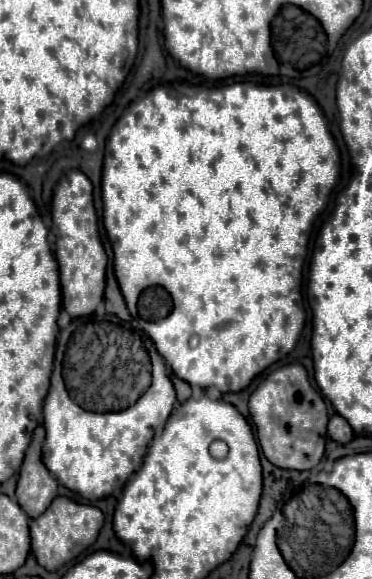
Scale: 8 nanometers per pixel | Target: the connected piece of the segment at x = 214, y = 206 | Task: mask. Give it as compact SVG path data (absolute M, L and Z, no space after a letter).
M171 82L151 88L145 98L129 104L125 114L117 120L109 134L103 162L103 222L115 252L115 276L133 317L138 315L138 298L145 288L161 284L171 294L173 312L163 320L145 322L143 330L181 380L191 386L215 386L221 392L241 392L257 374L295 348L305 323L301 302L301 270L307 254L307 242L313 218L325 208L329 194L337 184L339 160L339 148L325 124L321 106L311 94L291 84L259 86L253 82L233 82L227 86L207 88L187 82Z

